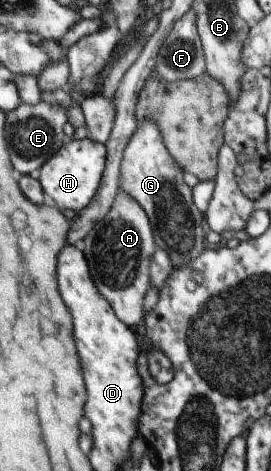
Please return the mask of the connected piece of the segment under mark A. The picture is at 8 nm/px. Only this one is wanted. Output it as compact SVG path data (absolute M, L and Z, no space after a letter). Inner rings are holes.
M121 188L109 213L98 221L80 244L89 264L93 283L115 308L117 318L129 329L140 331L144 323L144 301L150 286L150 261L156 252L152 227L143 208Z

